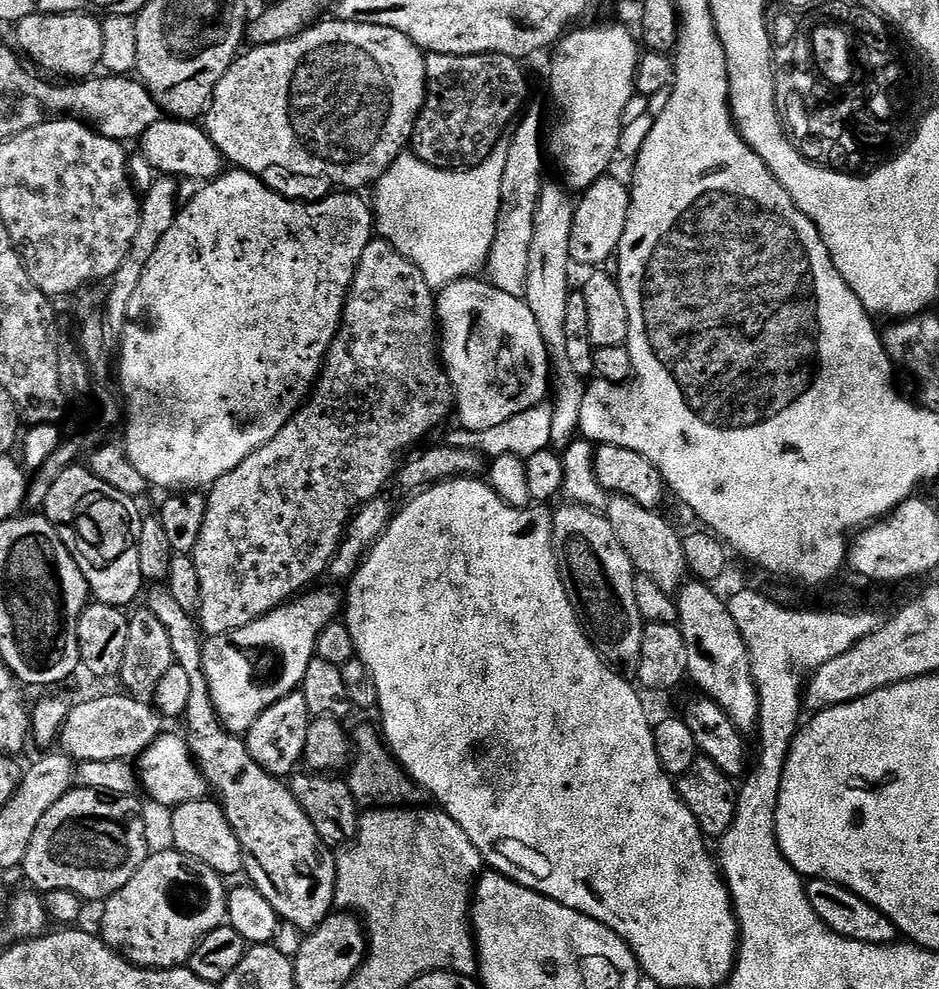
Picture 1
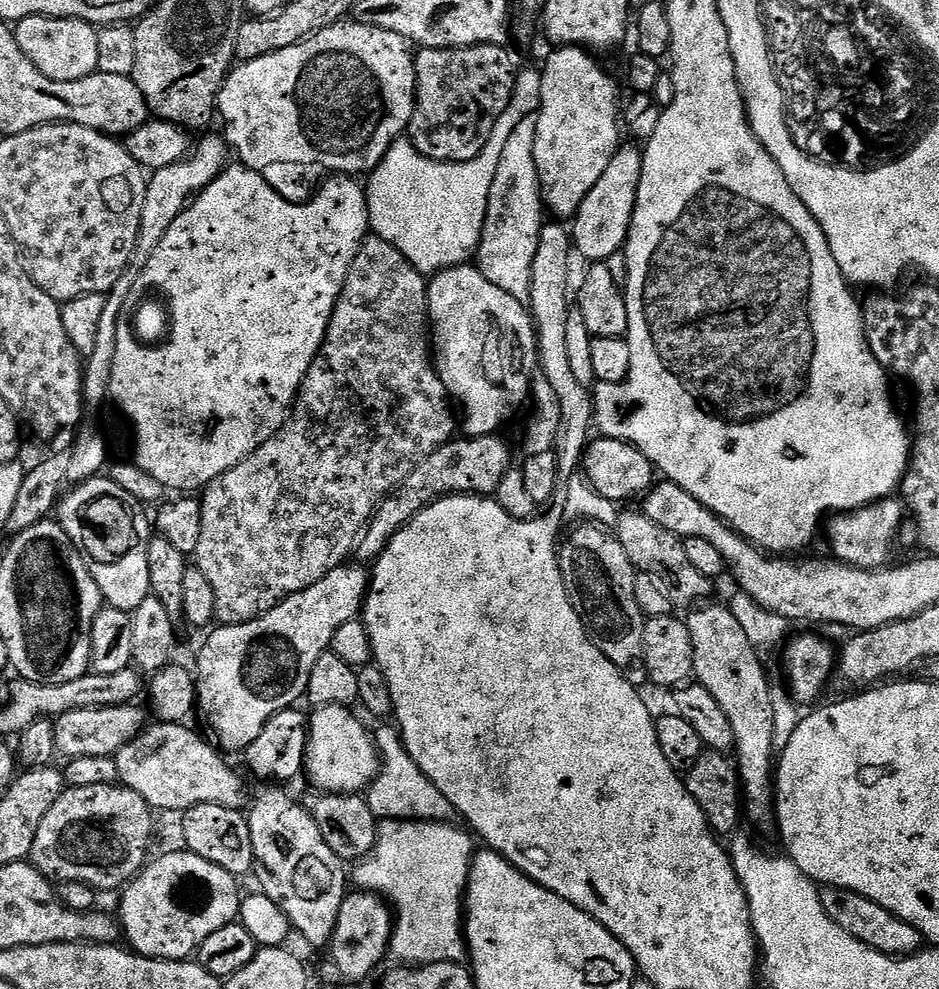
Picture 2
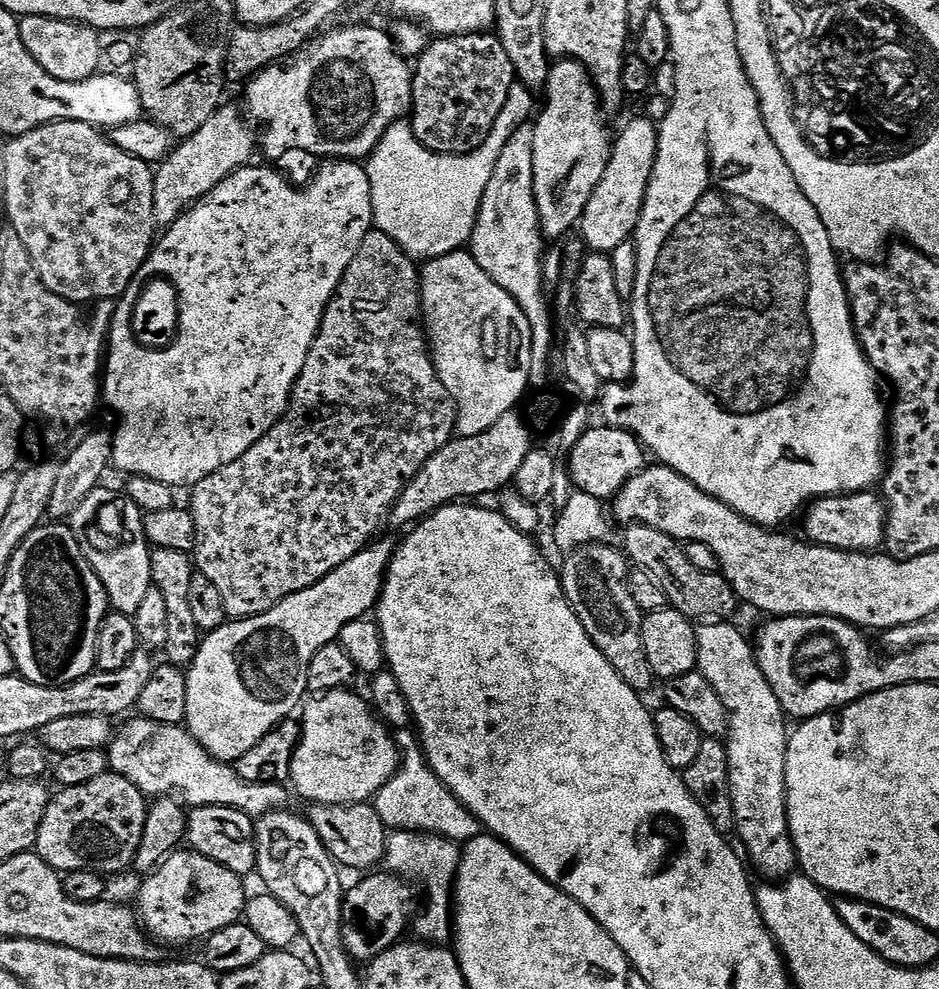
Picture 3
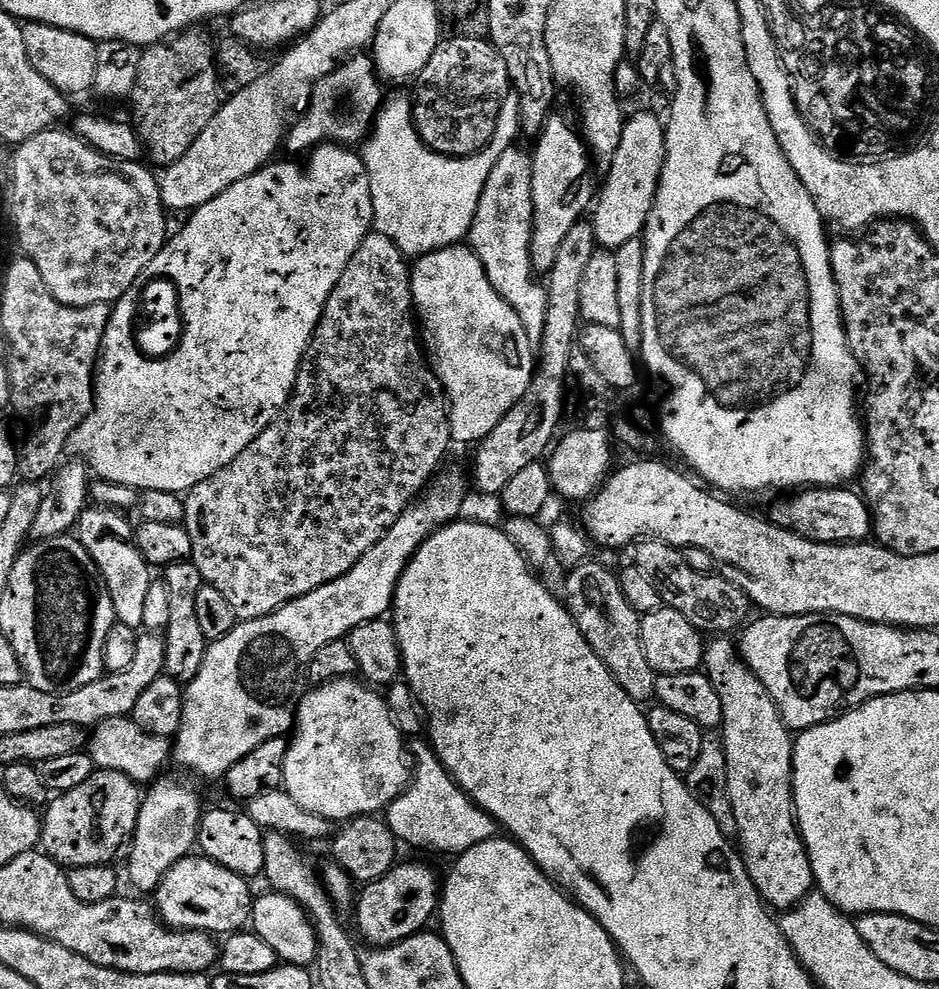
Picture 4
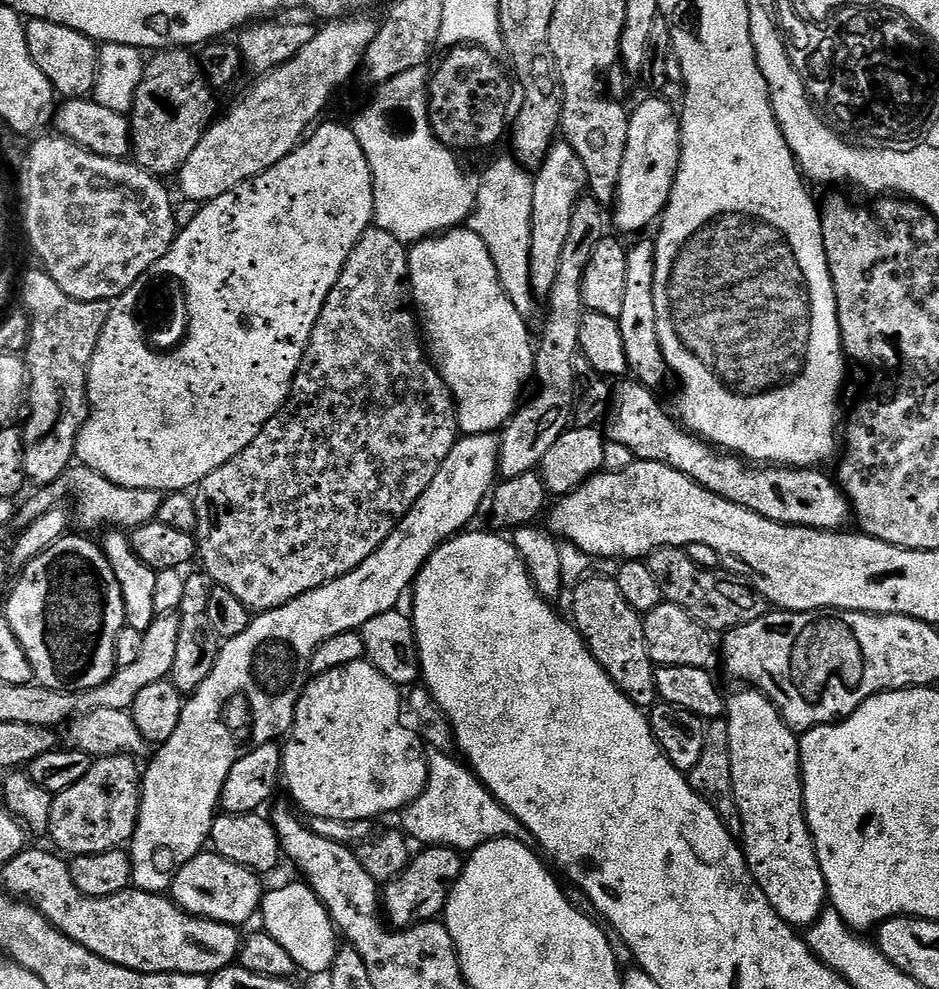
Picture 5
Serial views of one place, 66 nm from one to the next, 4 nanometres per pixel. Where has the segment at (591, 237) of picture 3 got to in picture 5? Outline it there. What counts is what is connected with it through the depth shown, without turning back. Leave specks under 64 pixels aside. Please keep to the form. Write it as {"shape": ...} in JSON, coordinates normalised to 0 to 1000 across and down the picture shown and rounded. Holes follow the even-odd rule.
{"shape":[[[686,101],[677,110],[675,108],[672,110],[669,122],[671,123],[671,135],[667,140],[667,160],[662,160],[662,176],[658,176],[658,184],[656,185],[656,200],[654,203],[656,231],[660,235],[682,235],[685,231],[692,230],[691,232],[693,232],[702,223],[716,195],[718,180],[720,179],[720,172],[724,163],[724,118],[721,110],[719,108],[716,110],[707,101]]]}

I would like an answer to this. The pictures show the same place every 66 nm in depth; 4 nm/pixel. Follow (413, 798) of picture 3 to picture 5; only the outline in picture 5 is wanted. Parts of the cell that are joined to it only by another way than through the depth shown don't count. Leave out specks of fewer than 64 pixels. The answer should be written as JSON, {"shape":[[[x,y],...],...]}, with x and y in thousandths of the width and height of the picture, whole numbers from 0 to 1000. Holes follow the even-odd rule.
{"shape":[[[457,755],[454,763],[456,766],[454,795],[447,806],[428,821],[428,826],[430,825],[428,840],[431,845],[442,852],[444,849],[447,855],[475,856],[486,858],[491,863],[497,863],[504,857],[536,845],[544,845],[556,850],[563,848],[562,840],[554,836],[552,827],[547,827],[543,819],[534,815],[530,807],[526,807],[524,800],[508,788],[507,782],[502,777],[495,775],[489,767],[483,768],[479,765],[482,763],[476,759]]]}

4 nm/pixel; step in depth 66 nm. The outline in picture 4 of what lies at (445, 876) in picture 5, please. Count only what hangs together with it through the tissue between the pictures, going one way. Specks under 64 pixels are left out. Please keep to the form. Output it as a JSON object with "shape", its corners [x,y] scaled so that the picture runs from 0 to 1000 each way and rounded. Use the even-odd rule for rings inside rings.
{"shape":[[[426,872],[403,890],[393,891],[379,908],[377,923],[387,948],[397,958],[424,954],[450,941],[465,925],[471,909],[471,888],[449,872]]]}

